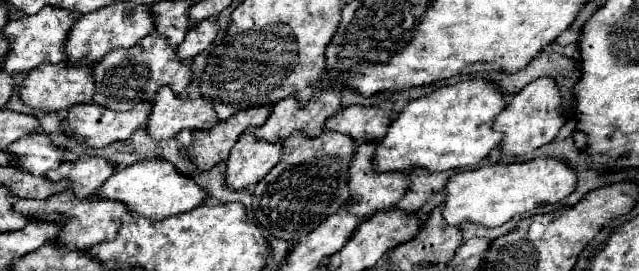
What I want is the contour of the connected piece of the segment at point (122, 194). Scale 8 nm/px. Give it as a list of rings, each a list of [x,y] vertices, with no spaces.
[[[145,158],[135,162],[133,166],[115,172],[95,196],[121,200],[139,216],[151,220],[163,220],[167,216],[175,216],[181,212],[189,212],[191,208],[197,208],[209,198],[209,192],[201,184],[197,184],[191,176],[181,174],[171,162],[163,158]]]

